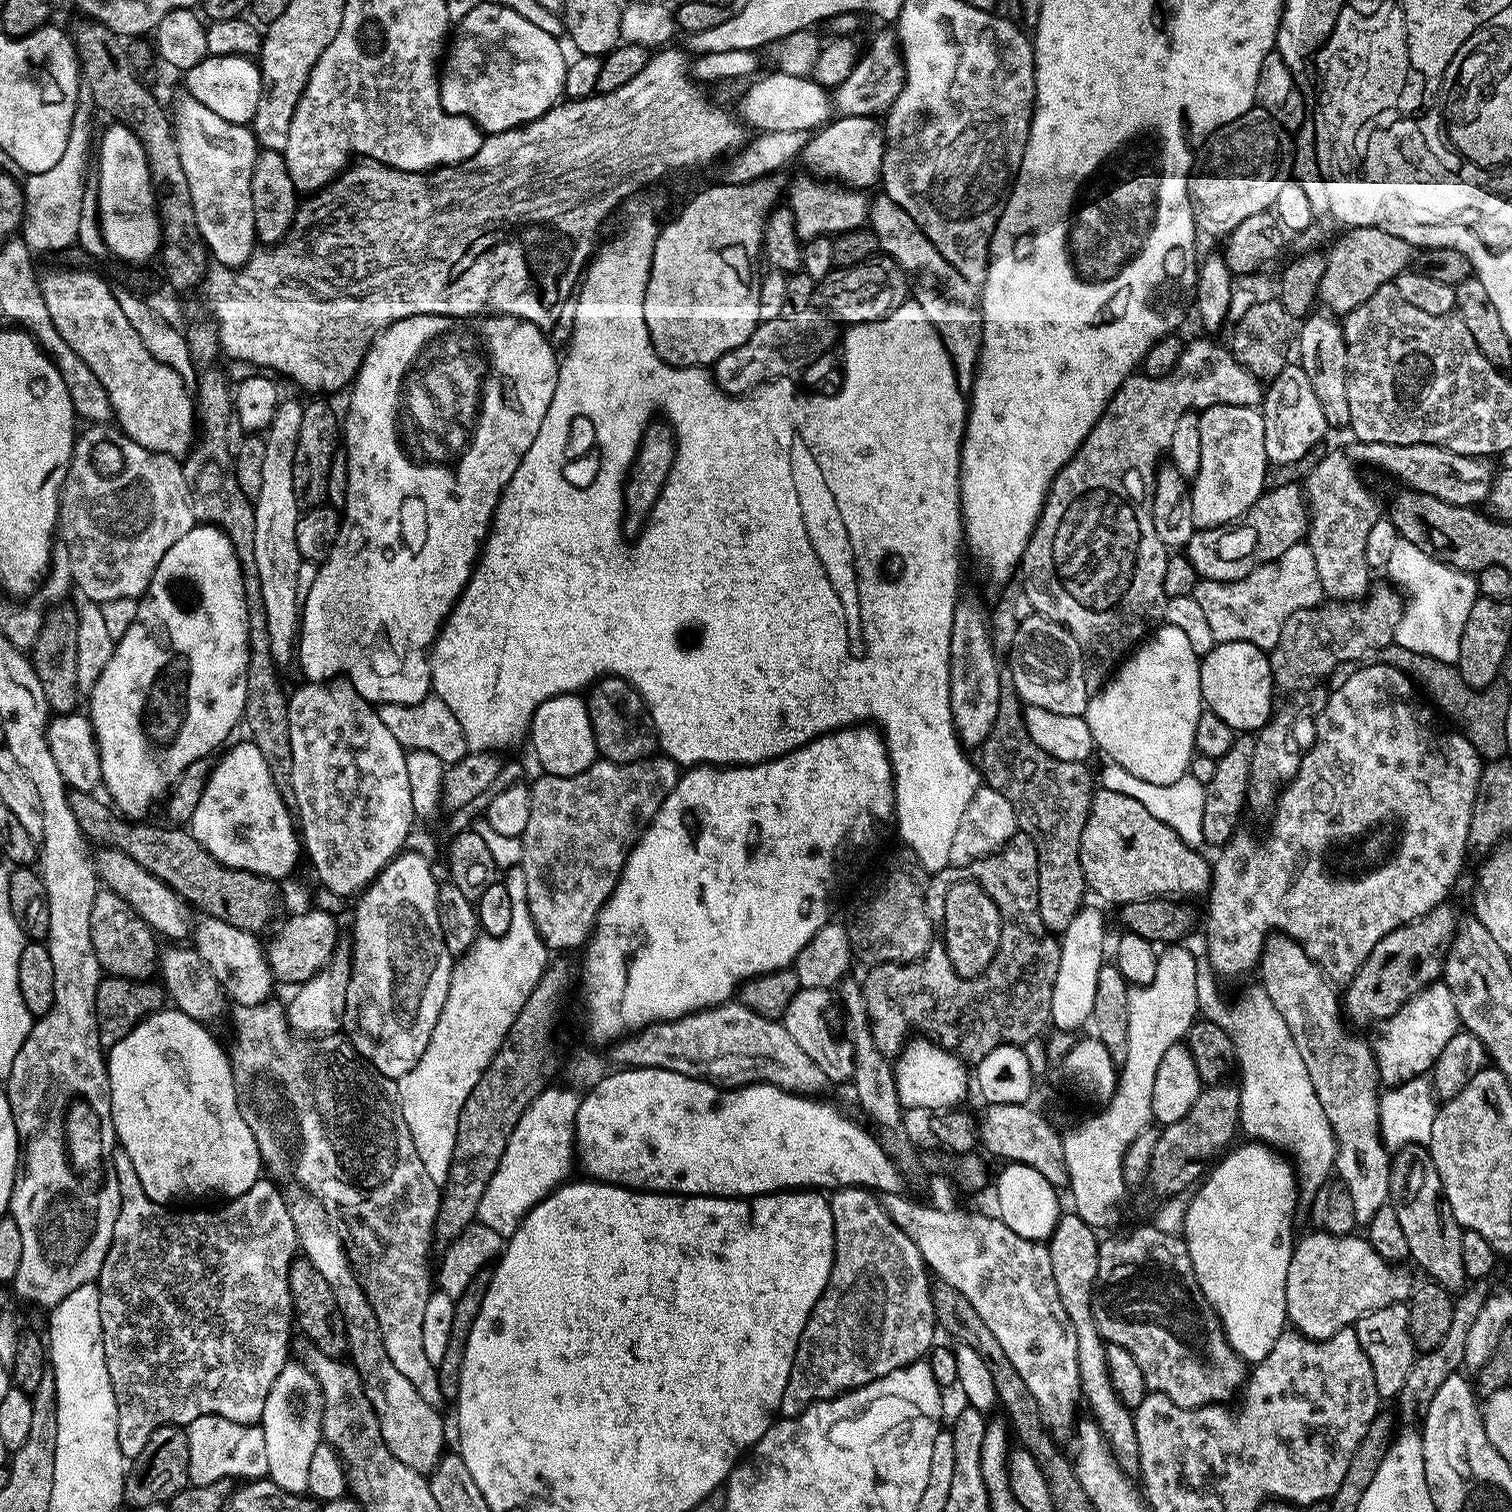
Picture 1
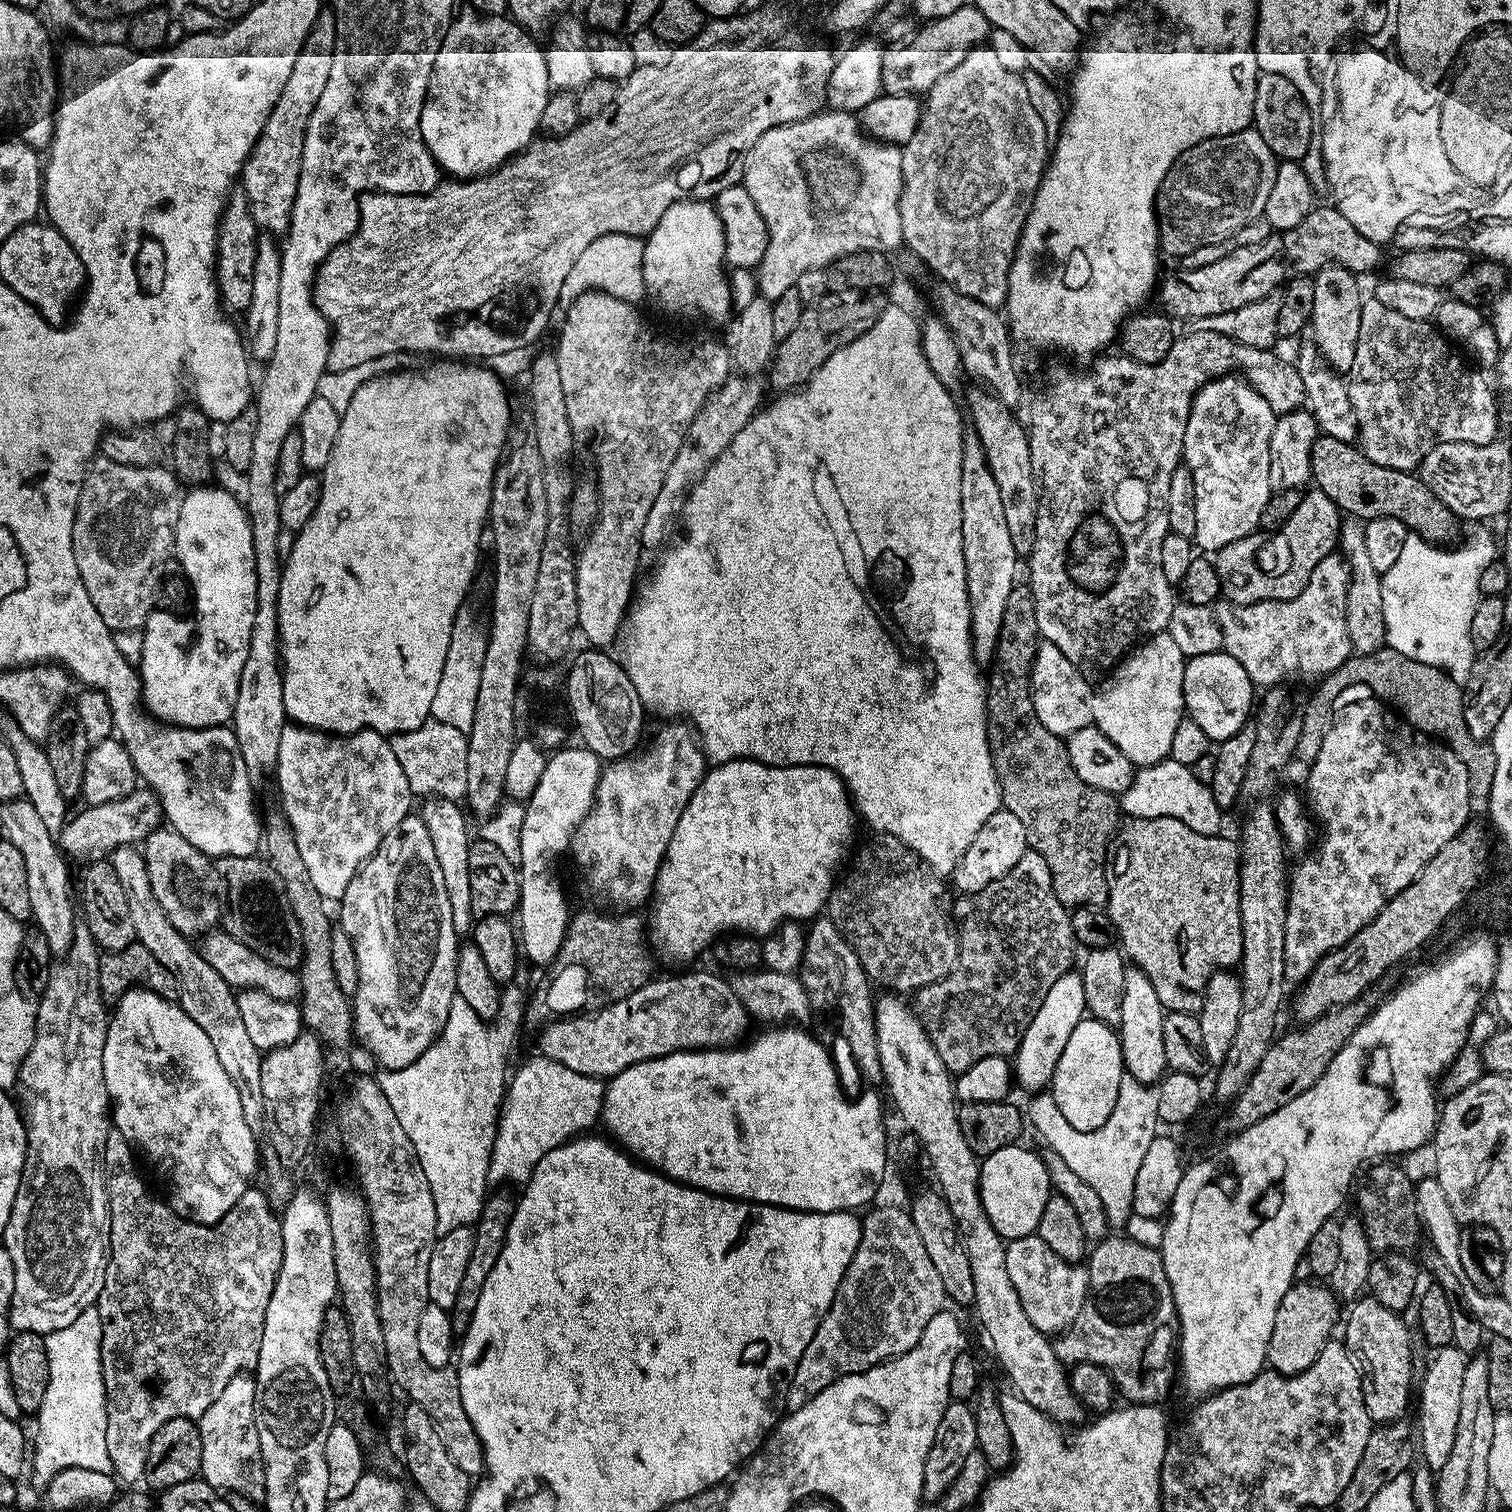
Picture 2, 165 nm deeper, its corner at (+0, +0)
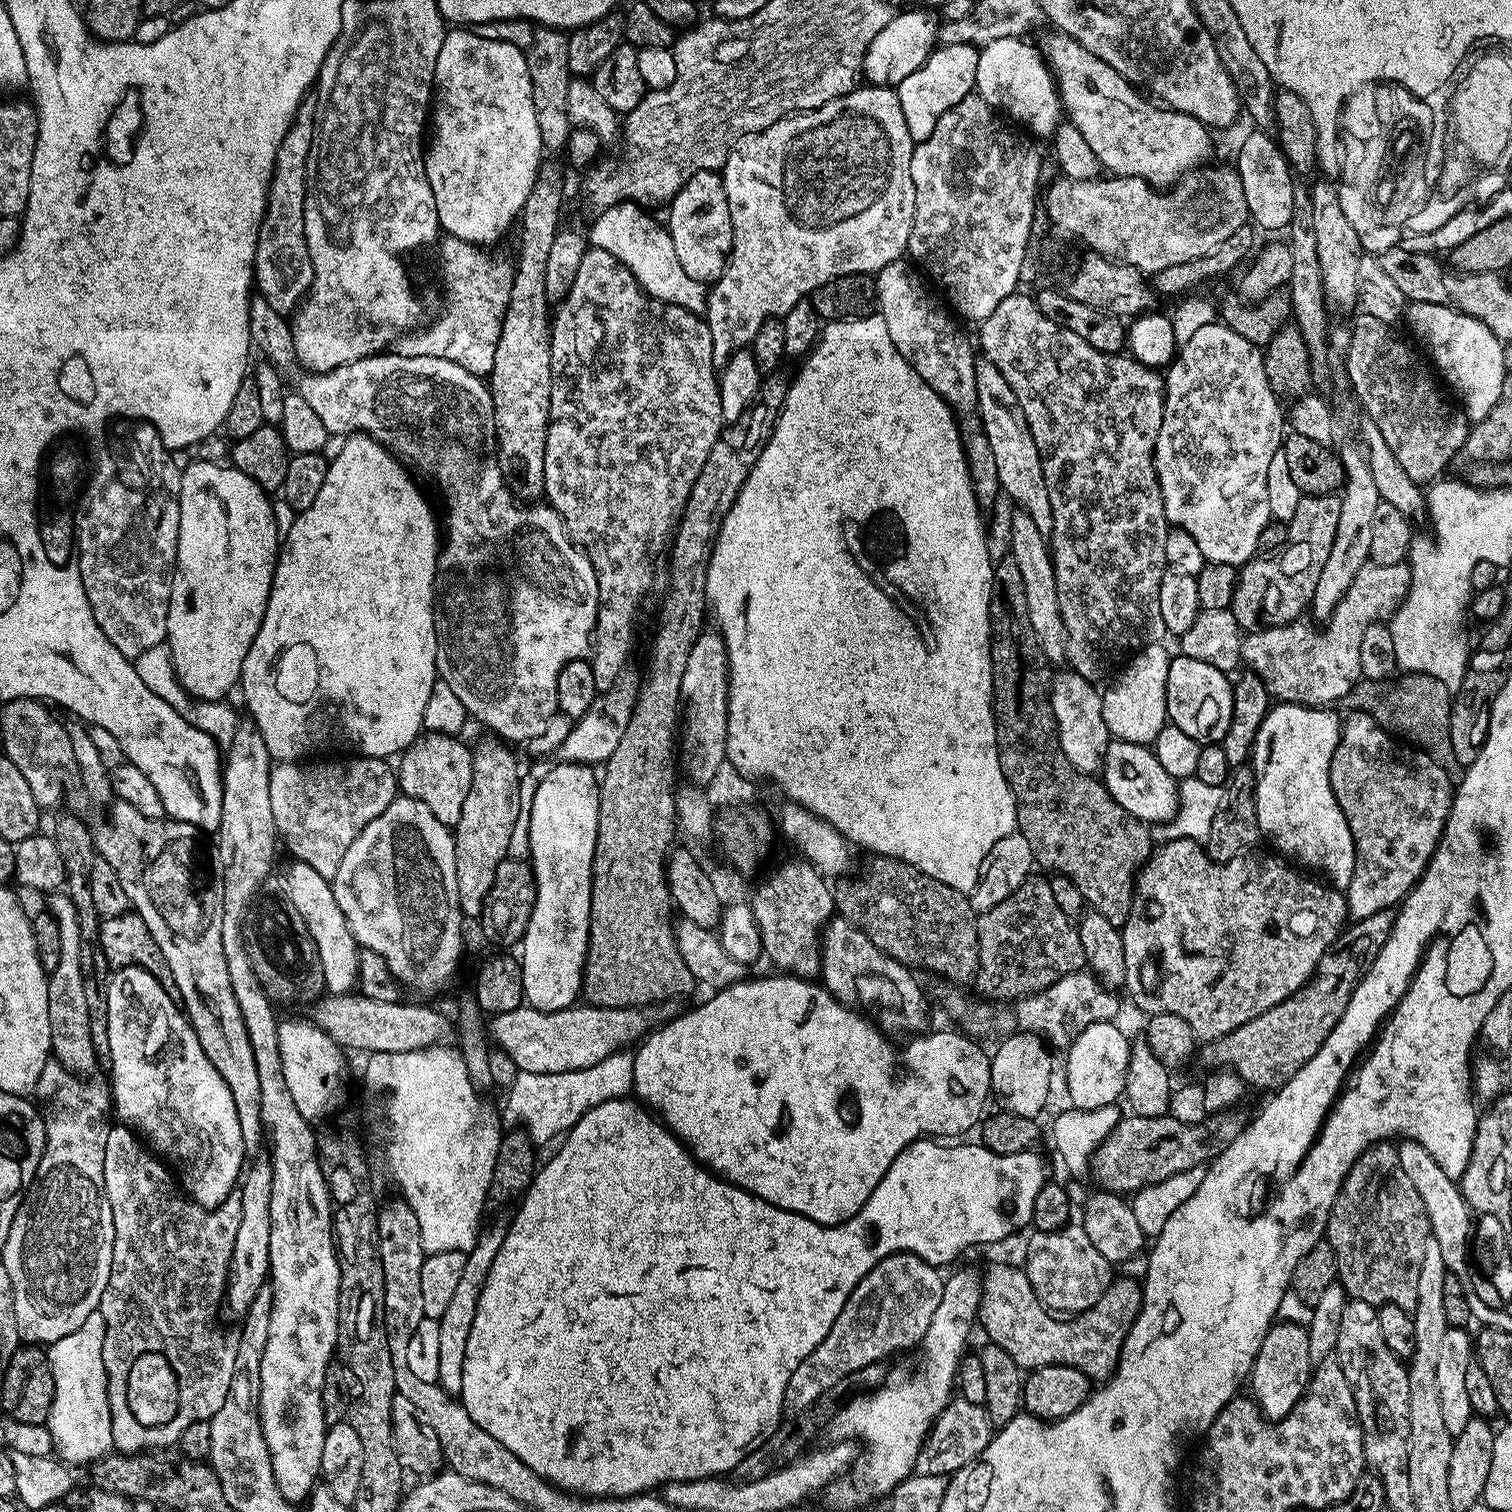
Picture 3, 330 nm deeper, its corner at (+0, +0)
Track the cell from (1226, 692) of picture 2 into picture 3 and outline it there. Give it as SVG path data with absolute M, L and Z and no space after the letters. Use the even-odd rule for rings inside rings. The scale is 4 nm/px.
M1173 655L1170 672L1166 674L1168 720L1174 726L1178 726L1178 730L1190 734L1190 738L1199 740L1201 745L1223 741L1234 710L1232 685L1229 673L1218 670L1206 662L1198 662L1198 658Z

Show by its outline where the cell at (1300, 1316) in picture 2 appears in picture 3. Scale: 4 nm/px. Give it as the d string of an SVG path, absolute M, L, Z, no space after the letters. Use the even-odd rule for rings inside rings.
M1273 1323L1266 1338L1262 1338L1262 1346L1258 1350L1258 1358L1252 1367L1250 1385L1251 1399L1267 1419L1281 1420L1290 1414L1293 1406L1304 1397L1309 1379L1314 1371L1314 1362L1310 1358L1310 1338L1308 1329L1302 1324Z

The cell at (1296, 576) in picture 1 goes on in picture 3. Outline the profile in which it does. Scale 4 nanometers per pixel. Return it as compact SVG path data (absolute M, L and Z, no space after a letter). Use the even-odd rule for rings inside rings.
M1367 560L1358 570L1350 590L1334 606L1330 619L1321 632L1315 632L1303 619L1290 624L1252 630L1241 639L1240 658L1247 671L1254 673L1266 686L1273 701L1306 704L1309 708L1332 706L1360 683L1362 662L1358 655L1362 634L1371 624L1387 621L1399 608L1410 590L1407 563L1382 566Z

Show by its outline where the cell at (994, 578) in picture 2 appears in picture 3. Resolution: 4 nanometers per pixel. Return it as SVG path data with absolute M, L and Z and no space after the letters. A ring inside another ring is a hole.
M904 258L887 263L879 272L875 273L877 305L886 328L889 331L890 340L895 348L908 362L913 370L935 393L948 404L953 413L959 418L961 425L961 440L964 444L964 456L967 458L968 469L971 472L971 480L975 486L976 500L982 506L988 506L1001 493L998 482L998 468L995 465L994 454L991 453L990 442L987 441L980 427L979 417L976 416L977 408L977 372L976 350L972 341L960 328L961 323L955 318L950 318L938 304L939 297L928 289L929 283L925 277L914 272L915 267Z

